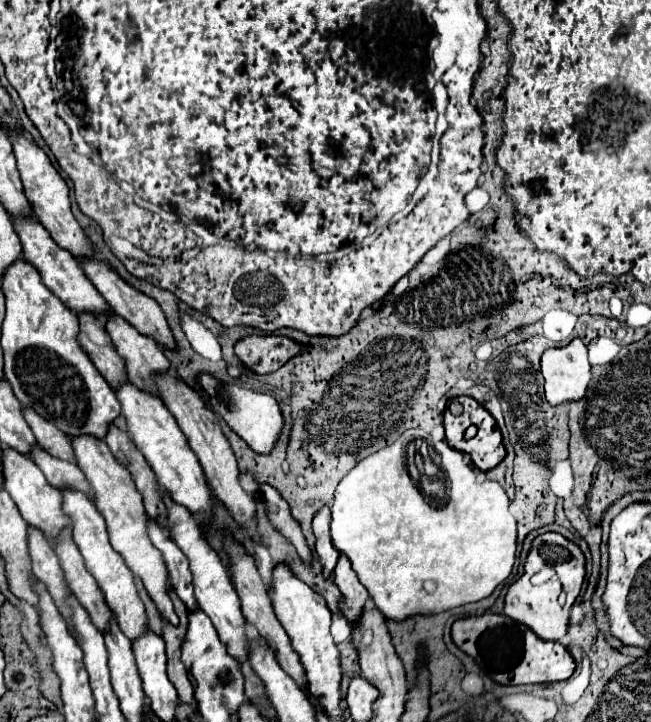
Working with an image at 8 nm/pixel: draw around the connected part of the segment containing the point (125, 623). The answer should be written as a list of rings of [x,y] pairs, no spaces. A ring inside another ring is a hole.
[[[68,489],[68,491],[62,491],[62,497],[64,497],[64,511],[70,515],[72,525],[74,525],[74,543],[78,545],[78,549],[86,561],[86,569],[98,581],[98,587],[102,589],[110,611],[116,615],[118,627],[132,641],[148,625],[144,603],[140,601],[136,585],[134,585],[134,575],[128,569],[128,565],[124,563],[122,555],[118,551],[114,551],[114,547],[108,543],[106,523],[104,523],[104,517],[100,515],[100,511],[96,509],[96,505],[80,491]]]

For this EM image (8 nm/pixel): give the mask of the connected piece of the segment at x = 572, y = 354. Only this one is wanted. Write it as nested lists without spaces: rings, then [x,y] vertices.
[[[580,339],[566,347],[548,349],[542,355],[542,375],[546,381],[546,399],[550,405],[580,401],[592,381],[588,349]]]

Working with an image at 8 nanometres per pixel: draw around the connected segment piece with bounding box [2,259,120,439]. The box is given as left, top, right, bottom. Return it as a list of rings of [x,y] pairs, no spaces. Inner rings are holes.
[[[18,259],[2,279],[2,291],[6,297],[6,317],[2,323],[2,349],[4,349],[4,377],[12,385],[16,399],[24,407],[32,407],[38,415],[44,415],[50,423],[56,425],[64,435],[92,435],[96,439],[104,439],[108,427],[120,415],[120,401],[116,393],[110,391],[104,377],[98,373],[90,355],[82,351],[78,343],[78,317],[72,313],[40,279],[38,271]]]

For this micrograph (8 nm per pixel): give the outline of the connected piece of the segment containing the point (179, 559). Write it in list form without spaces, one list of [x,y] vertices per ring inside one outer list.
[[[148,521],[148,531],[150,531],[150,539],[152,539],[154,547],[160,549],[162,555],[164,555],[166,567],[170,571],[172,587],[176,587],[176,595],[182,599],[182,603],[186,605],[188,611],[196,611],[198,603],[196,603],[196,597],[194,597],[192,575],[190,575],[190,569],[188,569],[186,555],[166,535],[166,531],[162,531],[162,527],[156,521]]]

